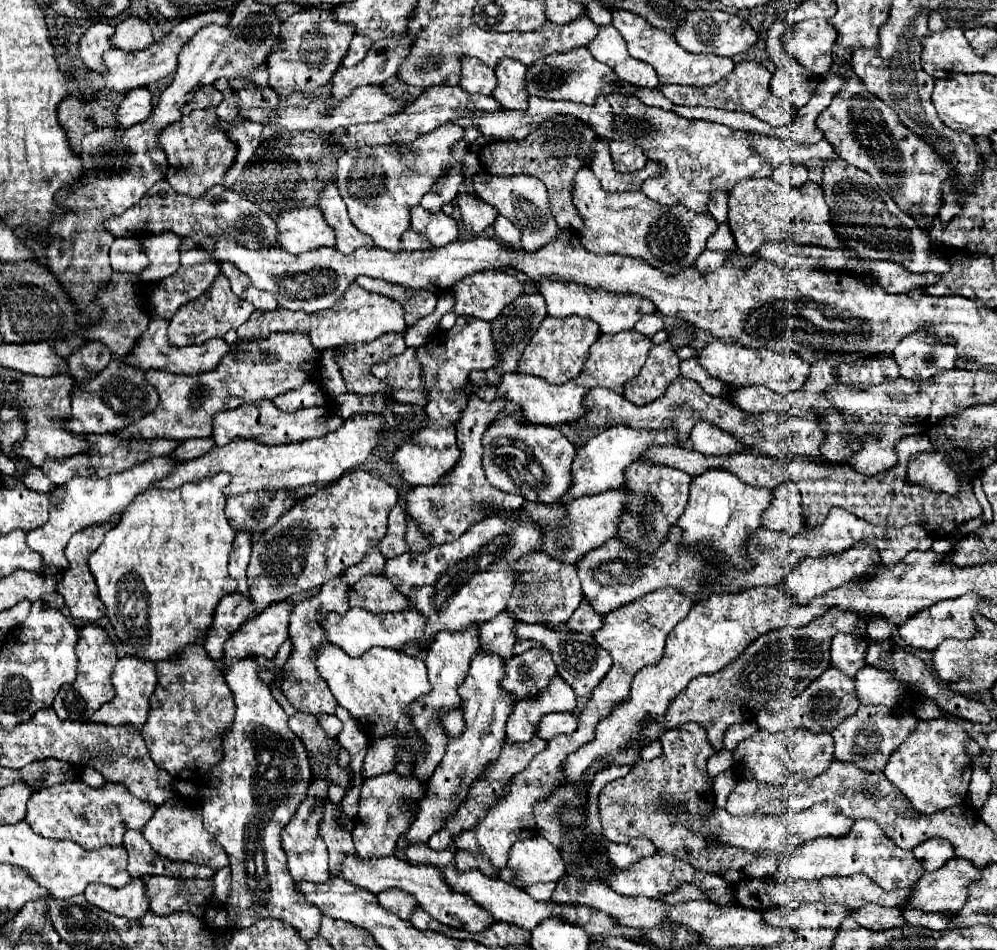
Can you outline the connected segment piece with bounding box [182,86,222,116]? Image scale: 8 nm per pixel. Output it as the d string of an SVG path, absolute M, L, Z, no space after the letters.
M206 86L202 90L196 92L194 100L186 106L182 106L182 114L188 116L192 110L198 110L198 108L212 108L212 106L218 106L222 102L222 94L214 88L214 86Z

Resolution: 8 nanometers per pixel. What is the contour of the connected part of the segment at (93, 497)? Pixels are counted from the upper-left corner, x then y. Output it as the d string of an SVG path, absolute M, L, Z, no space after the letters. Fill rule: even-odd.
M158 456L158 458L146 460L144 464L130 468L128 472L112 474L106 478L96 478L96 476L72 478L72 480L68 480L68 484L56 486L56 490L50 492L50 496L48 496L50 498L50 520L44 526L28 532L28 536L26 536L28 548L32 548L34 552L38 552L42 556L42 562L44 562L42 574L50 576L50 574L66 572L68 560L64 556L64 550L66 550L66 544L72 534L76 534L92 524L110 520L114 514L122 512L134 500L134 496L144 492L156 480L162 480L174 468L176 468L176 462L170 456Z

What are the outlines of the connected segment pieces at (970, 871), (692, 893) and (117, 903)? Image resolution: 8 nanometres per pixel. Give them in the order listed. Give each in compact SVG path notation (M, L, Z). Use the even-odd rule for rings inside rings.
M952 858L940 870L926 872L918 880L908 906L924 908L924 912L948 910L956 914L968 900L968 886L976 880L980 880L978 868L964 858Z
M684 884L680 886L674 894L668 894L662 898L668 904L678 904L678 902L686 902L686 900L704 900L704 894L700 892L698 886L694 884Z
M132 880L124 888L112 888L102 884L88 884L86 900L106 912L138 920L148 912L148 900L144 896L144 880Z

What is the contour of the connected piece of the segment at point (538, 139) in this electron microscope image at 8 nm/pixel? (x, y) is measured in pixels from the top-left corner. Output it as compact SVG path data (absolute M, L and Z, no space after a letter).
M558 116L554 120L548 120L540 126L540 130L532 132L528 138L520 142L492 142L486 144L478 158L486 172L492 176L516 176L516 174L528 174L542 180L548 188L550 208L552 216L558 222L558 228L562 230L580 230L582 218L576 212L572 204L572 178L576 172L590 164L592 144L598 140L598 136L580 120L570 116Z

